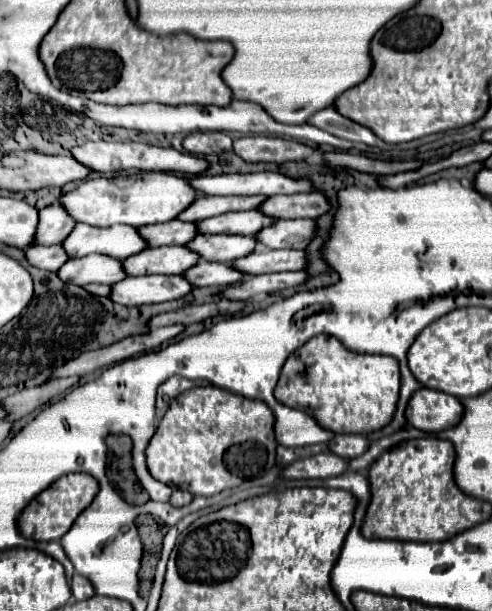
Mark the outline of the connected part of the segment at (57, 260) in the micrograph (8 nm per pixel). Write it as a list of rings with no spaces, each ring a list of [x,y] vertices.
[[[51,245],[51,247],[29,247],[25,251],[27,261],[37,267],[37,269],[47,269],[47,271],[57,271],[69,257],[63,251],[61,245]]]

